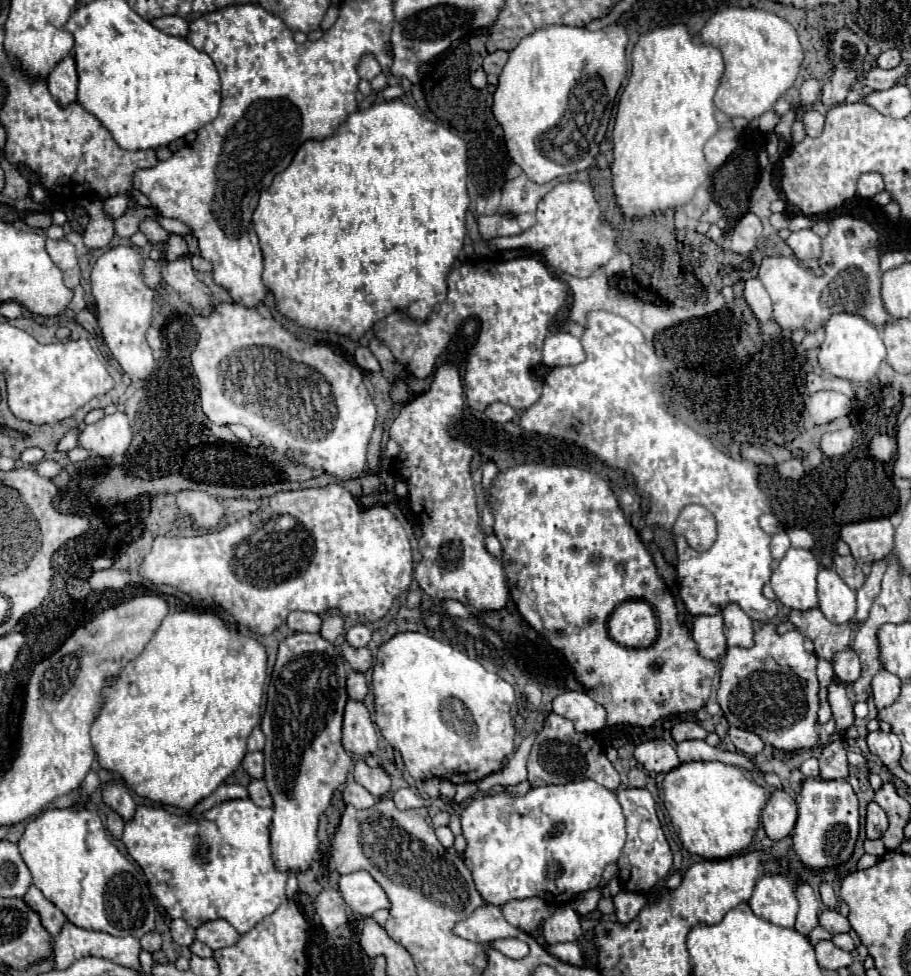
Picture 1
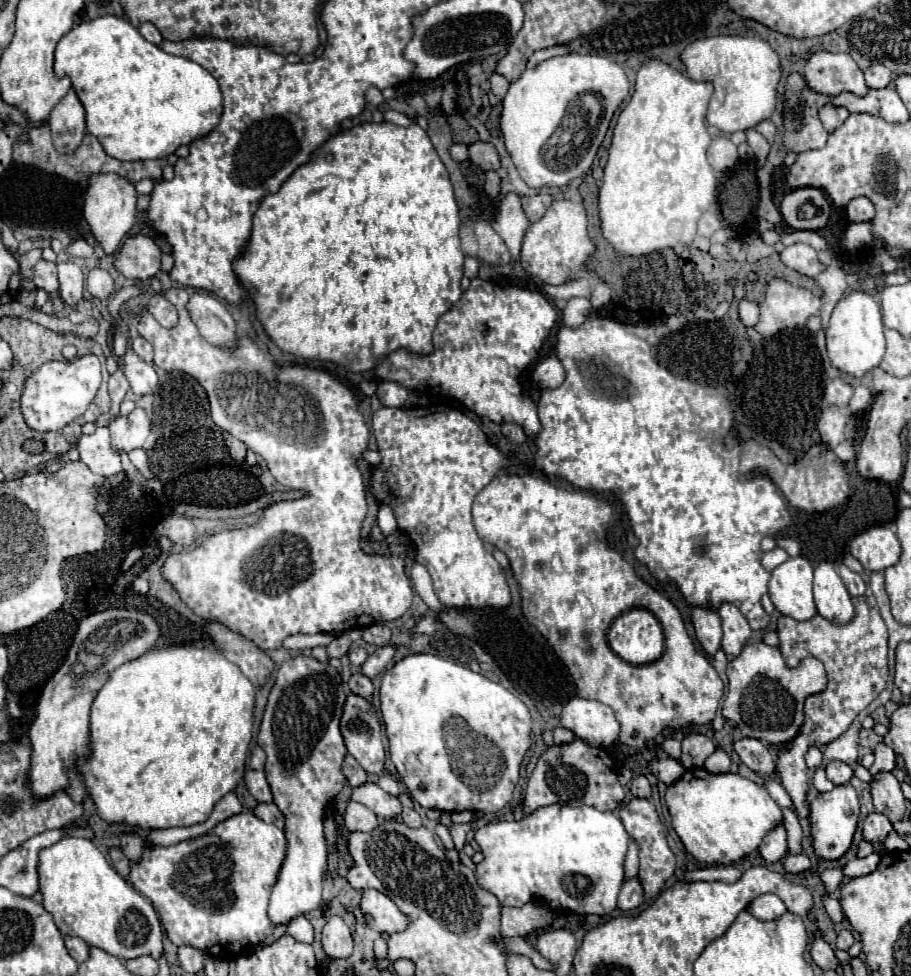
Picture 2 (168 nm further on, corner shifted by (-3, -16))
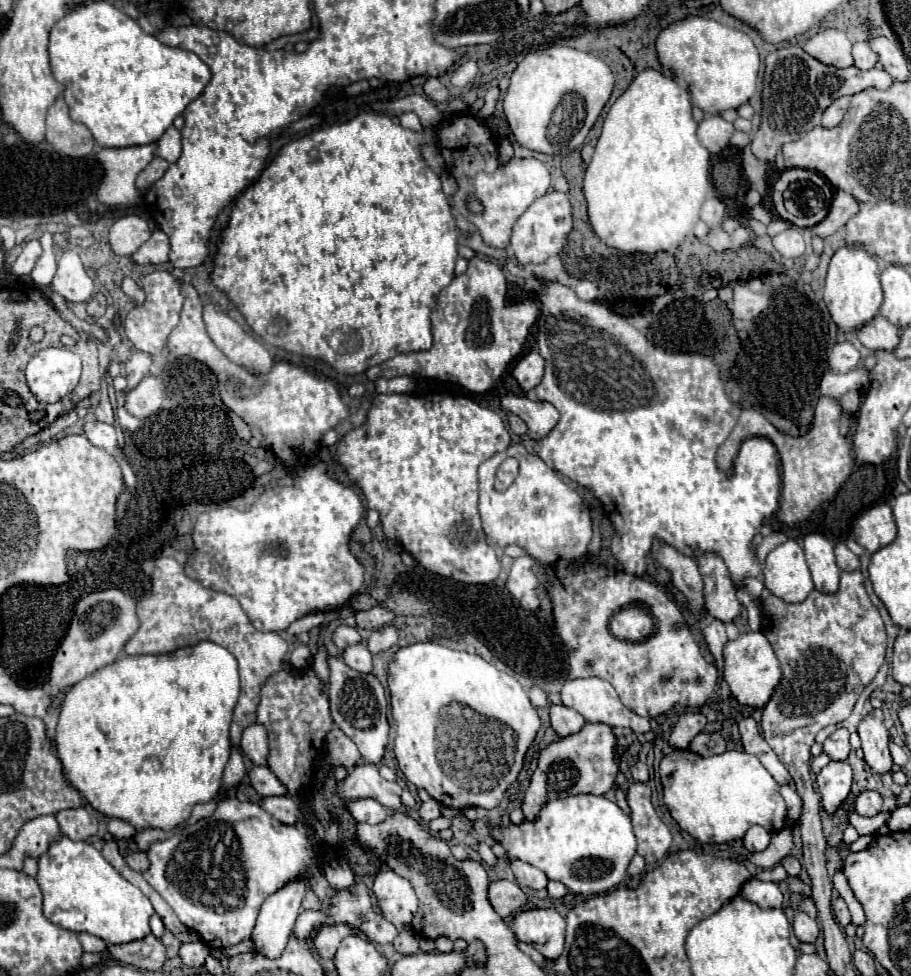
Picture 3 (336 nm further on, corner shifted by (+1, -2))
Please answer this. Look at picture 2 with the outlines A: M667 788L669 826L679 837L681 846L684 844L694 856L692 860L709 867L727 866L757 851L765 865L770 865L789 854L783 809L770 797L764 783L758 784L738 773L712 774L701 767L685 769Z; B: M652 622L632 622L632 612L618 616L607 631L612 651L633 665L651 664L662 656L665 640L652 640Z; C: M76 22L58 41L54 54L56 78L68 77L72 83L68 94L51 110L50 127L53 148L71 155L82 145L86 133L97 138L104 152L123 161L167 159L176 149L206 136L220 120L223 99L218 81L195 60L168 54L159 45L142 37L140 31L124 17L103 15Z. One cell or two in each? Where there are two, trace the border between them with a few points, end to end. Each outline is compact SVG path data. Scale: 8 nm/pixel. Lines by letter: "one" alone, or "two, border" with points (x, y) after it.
A: two, border (782, 825), (776, 825), (760, 841), (757, 850)
B: one
C: two, border (71, 89), (83, 107), (85, 129), (87, 132)

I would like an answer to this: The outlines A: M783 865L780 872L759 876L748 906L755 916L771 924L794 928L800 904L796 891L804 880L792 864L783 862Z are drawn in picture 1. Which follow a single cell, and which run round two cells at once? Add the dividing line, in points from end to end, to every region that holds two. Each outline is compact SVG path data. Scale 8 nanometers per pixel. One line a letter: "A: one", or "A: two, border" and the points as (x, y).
A: one

